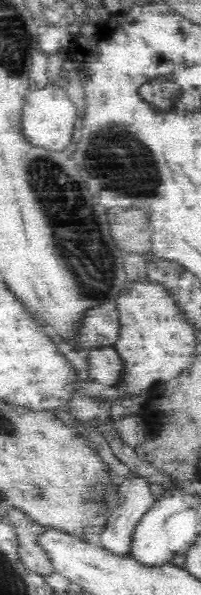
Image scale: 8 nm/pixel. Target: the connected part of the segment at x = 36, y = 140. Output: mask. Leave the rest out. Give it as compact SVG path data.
M48 83L44 88L33 89L25 98L22 126L26 138L32 145L62 151L71 144L77 118L75 105L59 83Z

